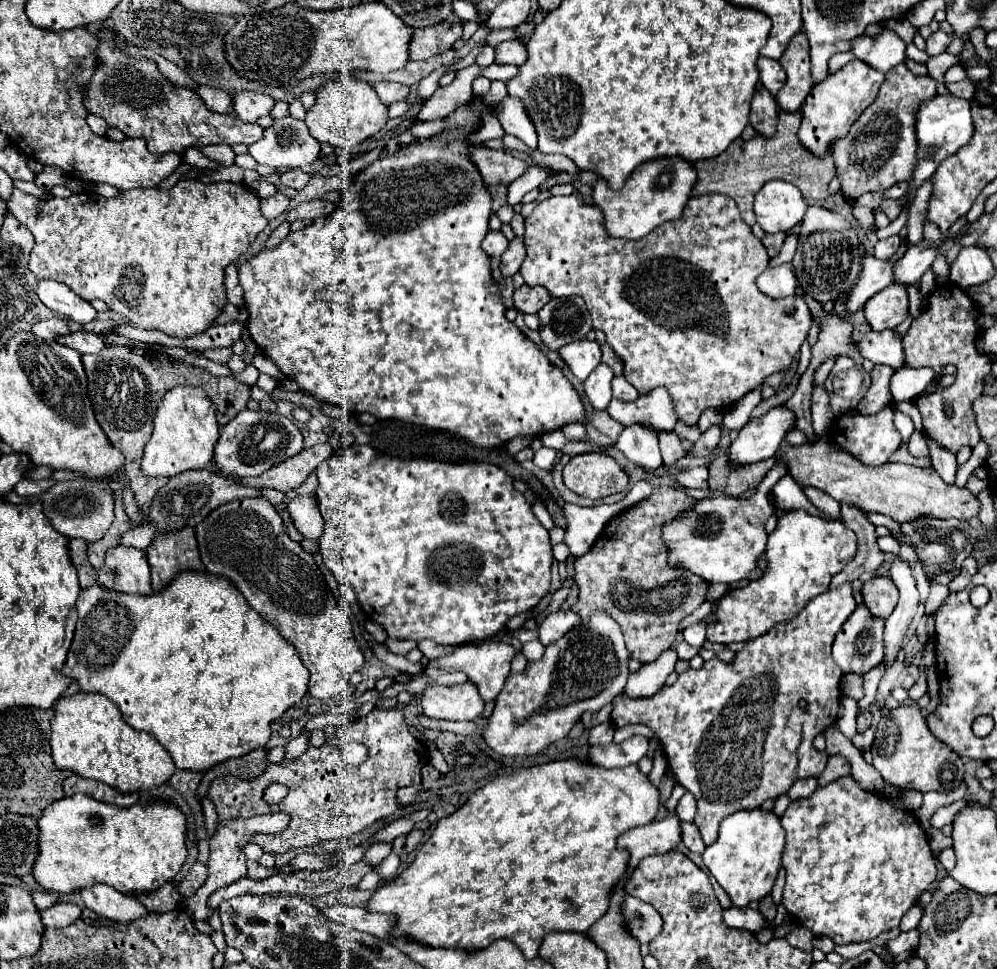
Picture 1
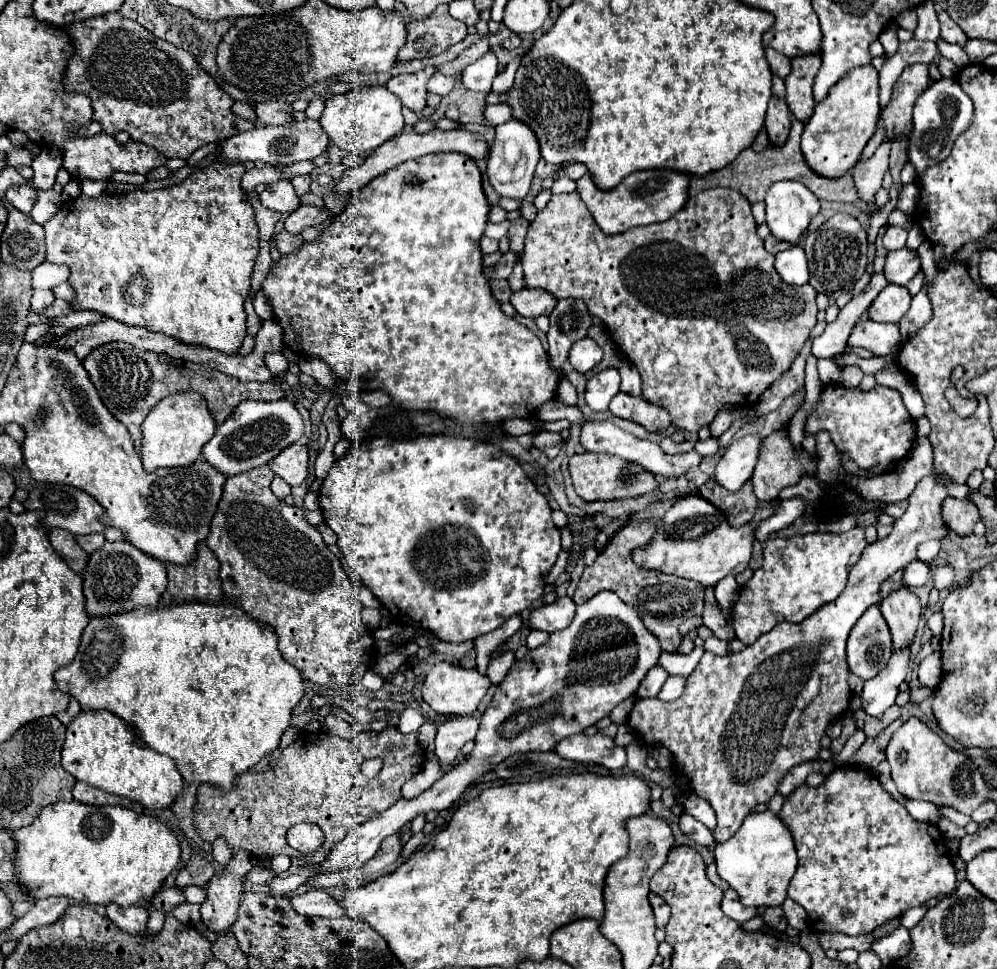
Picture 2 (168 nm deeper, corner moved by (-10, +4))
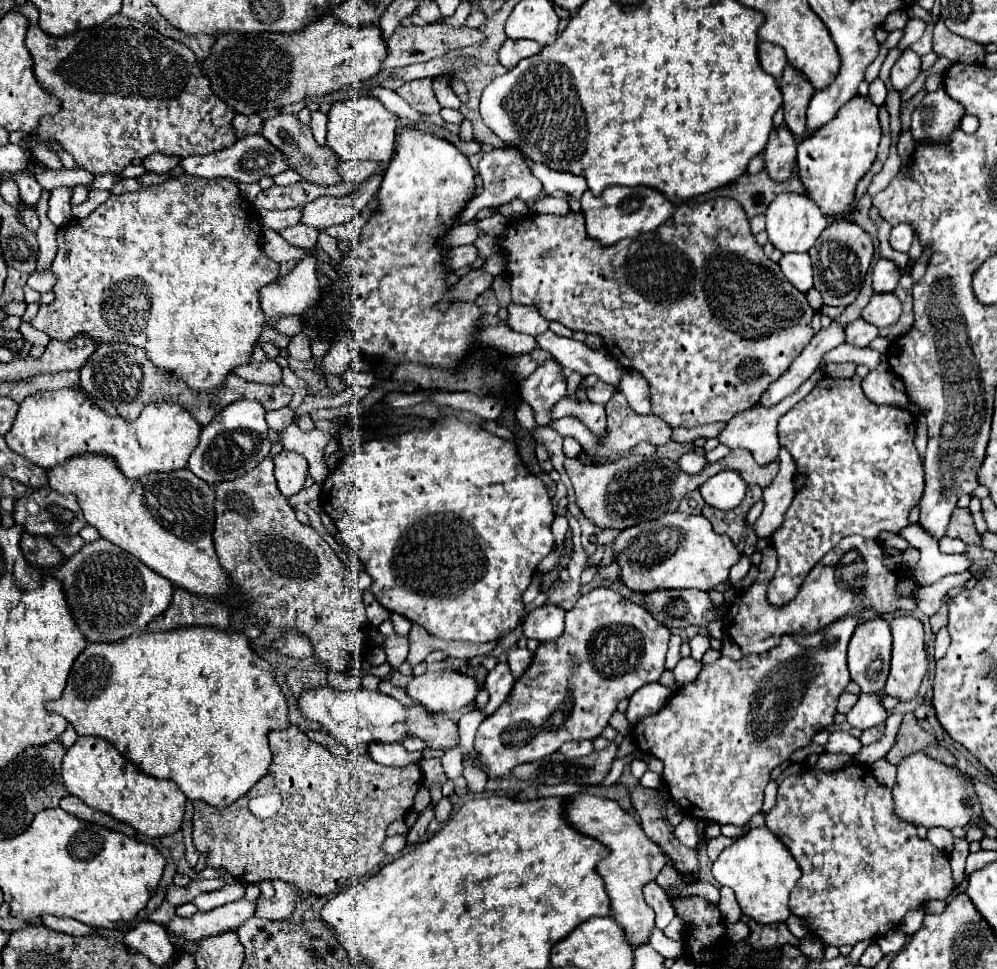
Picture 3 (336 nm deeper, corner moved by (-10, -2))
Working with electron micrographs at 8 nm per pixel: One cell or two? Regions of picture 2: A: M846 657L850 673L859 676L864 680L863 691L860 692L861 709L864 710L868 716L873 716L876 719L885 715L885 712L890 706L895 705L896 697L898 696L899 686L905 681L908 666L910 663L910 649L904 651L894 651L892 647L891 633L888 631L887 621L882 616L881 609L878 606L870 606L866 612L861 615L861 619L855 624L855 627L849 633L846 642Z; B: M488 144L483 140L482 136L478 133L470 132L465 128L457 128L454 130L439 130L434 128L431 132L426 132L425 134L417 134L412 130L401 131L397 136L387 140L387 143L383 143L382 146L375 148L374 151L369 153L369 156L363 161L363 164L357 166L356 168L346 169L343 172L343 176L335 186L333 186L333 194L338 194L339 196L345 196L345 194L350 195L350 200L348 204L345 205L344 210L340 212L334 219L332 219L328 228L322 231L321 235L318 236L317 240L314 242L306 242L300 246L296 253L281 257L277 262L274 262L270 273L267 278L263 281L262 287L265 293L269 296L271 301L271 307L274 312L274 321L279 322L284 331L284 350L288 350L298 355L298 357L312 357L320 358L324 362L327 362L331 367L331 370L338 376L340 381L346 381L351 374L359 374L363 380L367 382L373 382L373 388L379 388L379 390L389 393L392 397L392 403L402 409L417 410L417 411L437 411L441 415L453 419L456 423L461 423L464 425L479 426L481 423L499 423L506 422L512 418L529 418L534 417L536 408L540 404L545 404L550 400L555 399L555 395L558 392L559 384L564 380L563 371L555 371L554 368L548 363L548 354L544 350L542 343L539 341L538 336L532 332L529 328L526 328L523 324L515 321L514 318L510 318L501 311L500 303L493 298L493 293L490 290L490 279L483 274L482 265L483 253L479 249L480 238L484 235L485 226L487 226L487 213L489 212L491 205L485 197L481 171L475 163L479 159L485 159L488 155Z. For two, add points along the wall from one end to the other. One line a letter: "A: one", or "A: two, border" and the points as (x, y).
A: two, border (893, 650), (886, 665), (876, 675), (864, 681)
B: two, border (475, 161), (469, 155), (460, 152), (426, 153), (407, 159), (387, 169), (350, 195)

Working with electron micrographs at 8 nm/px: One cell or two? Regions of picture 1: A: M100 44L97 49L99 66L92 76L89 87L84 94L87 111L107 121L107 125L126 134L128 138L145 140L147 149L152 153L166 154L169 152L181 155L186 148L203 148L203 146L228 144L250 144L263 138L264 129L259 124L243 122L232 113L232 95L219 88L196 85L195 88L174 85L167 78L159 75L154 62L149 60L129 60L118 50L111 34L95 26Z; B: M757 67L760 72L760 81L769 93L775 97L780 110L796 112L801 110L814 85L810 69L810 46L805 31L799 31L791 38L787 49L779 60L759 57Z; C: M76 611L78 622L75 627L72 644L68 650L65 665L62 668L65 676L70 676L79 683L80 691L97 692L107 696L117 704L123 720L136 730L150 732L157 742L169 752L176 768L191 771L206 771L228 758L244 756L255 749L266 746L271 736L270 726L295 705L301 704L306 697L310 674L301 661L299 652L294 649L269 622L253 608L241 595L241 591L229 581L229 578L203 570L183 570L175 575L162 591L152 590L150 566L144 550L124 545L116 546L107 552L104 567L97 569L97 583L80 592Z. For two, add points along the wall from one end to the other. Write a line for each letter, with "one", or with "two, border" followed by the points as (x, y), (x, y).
A: two, border (192, 88), (193, 92), (211, 111), (231, 113)
B: two, border (778, 60), (786, 74), (786, 81), (775, 96)
C: two, border (96, 583), (108, 589), (129, 593), (145, 594), (154, 591)

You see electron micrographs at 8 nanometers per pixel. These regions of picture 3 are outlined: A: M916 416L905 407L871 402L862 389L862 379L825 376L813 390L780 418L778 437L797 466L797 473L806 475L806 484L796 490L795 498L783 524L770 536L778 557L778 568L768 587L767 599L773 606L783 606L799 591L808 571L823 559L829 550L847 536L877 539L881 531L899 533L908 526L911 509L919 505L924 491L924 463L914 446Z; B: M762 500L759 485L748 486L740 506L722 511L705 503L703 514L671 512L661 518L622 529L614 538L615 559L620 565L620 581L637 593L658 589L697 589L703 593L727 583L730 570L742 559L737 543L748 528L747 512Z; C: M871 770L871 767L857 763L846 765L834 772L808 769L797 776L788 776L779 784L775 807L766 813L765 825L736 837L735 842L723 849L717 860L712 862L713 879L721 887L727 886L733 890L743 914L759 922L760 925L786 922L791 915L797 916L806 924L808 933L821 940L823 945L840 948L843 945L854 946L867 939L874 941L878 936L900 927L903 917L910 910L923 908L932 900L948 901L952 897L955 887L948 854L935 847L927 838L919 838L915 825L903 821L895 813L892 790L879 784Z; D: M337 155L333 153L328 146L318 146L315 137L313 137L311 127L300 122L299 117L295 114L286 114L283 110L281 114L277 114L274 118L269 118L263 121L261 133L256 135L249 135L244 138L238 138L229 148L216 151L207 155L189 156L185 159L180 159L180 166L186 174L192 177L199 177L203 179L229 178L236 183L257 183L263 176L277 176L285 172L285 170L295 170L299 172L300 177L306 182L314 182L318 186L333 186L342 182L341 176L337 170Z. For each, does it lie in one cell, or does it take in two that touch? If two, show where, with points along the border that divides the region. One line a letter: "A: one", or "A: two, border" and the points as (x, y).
A: one
B: two, border (701, 515), (711, 524), (716, 532), (725, 534), (735, 545)
C: two, border (763, 825), (787, 848), (796, 861), (801, 873), (787, 900), (792, 914)
D: two, border (259, 133), (287, 157), (290, 168)

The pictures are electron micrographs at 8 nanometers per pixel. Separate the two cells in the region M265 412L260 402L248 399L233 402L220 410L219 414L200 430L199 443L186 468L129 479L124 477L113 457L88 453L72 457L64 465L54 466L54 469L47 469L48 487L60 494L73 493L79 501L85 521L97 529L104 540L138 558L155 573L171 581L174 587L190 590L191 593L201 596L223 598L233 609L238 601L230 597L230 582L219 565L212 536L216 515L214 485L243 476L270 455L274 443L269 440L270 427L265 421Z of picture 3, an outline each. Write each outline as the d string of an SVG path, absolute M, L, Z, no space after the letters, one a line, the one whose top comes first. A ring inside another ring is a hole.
M239 400L233 402L227 408L220 410L219 414L212 418L207 426L200 430L199 443L189 458L188 468L192 474L212 485L218 485L234 478L243 476L247 471L253 470L264 458L270 455L273 442L269 440L269 424L265 421L265 410L260 402L252 400Z
M90 453L72 457L64 465L54 466L54 469L46 471L48 487L60 494L73 493L79 501L85 521L97 529L104 540L138 558L155 573L171 581L174 587L190 590L201 596L223 598L231 609L236 607L238 601L230 597L230 582L219 565L212 536L216 515L214 485L192 474L188 467L129 479L124 477L113 457Z

